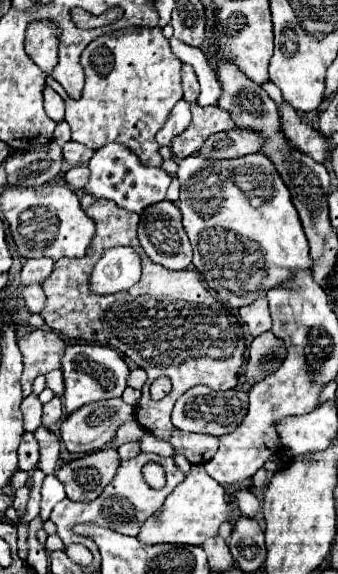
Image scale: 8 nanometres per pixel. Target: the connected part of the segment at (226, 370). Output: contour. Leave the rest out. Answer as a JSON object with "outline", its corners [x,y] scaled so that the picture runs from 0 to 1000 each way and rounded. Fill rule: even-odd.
{"outline":[[[314,345],[284,348],[254,373],[284,387],[284,411],[249,449],[183,449],[160,460],[154,481],[124,495],[136,509],[136,537],[124,540],[124,554],[160,578],[219,592],[320,599],[426,641],[438,652],[438,669],[420,676],[420,693],[402,707],[408,739],[467,767],[509,774],[521,791],[544,791],[568,808],[609,808],[645,784],[645,763],[621,756],[521,749],[503,732],[509,707],[556,676],[580,669],[621,669],[627,679],[680,679],[698,672],[728,603],[716,568],[675,544],[675,537],[645,530],[645,523],[598,498],[592,481],[574,470],[509,474],[467,463],[426,443],[402,415],[402,394],[414,383],[408,373],[349,366],[349,359]],[[343,429],[385,429],[414,439],[420,484],[385,505],[284,516],[266,505],[266,474],[278,470],[290,449]],[[473,655],[509,662],[509,683],[479,697],[450,697],[444,669]]]}

